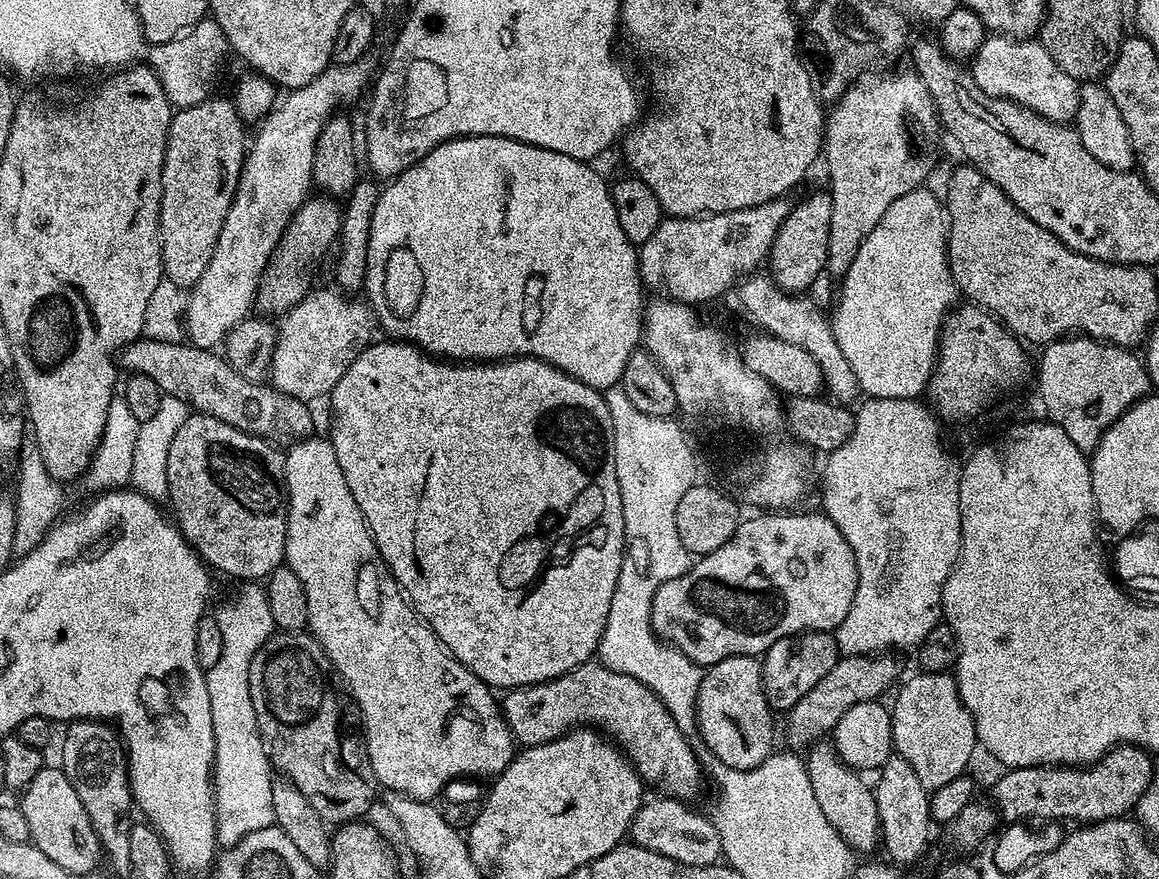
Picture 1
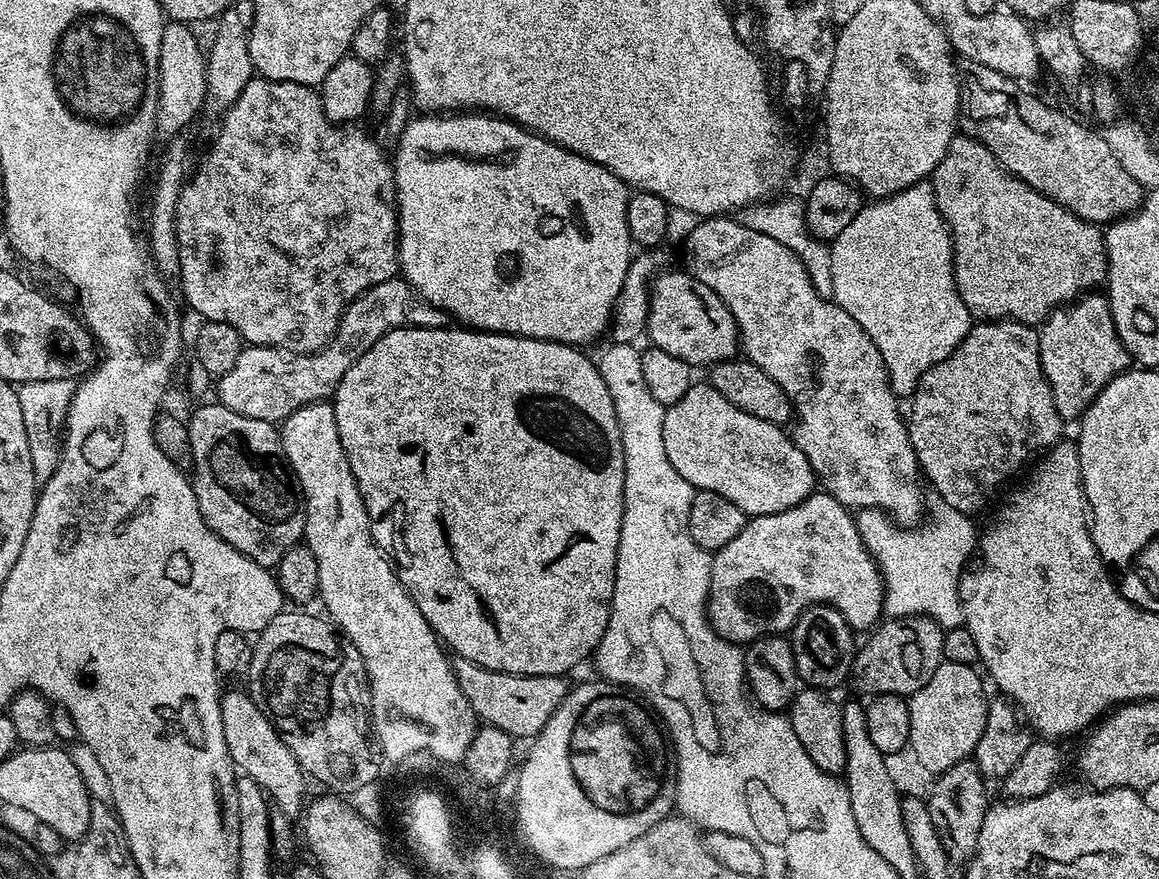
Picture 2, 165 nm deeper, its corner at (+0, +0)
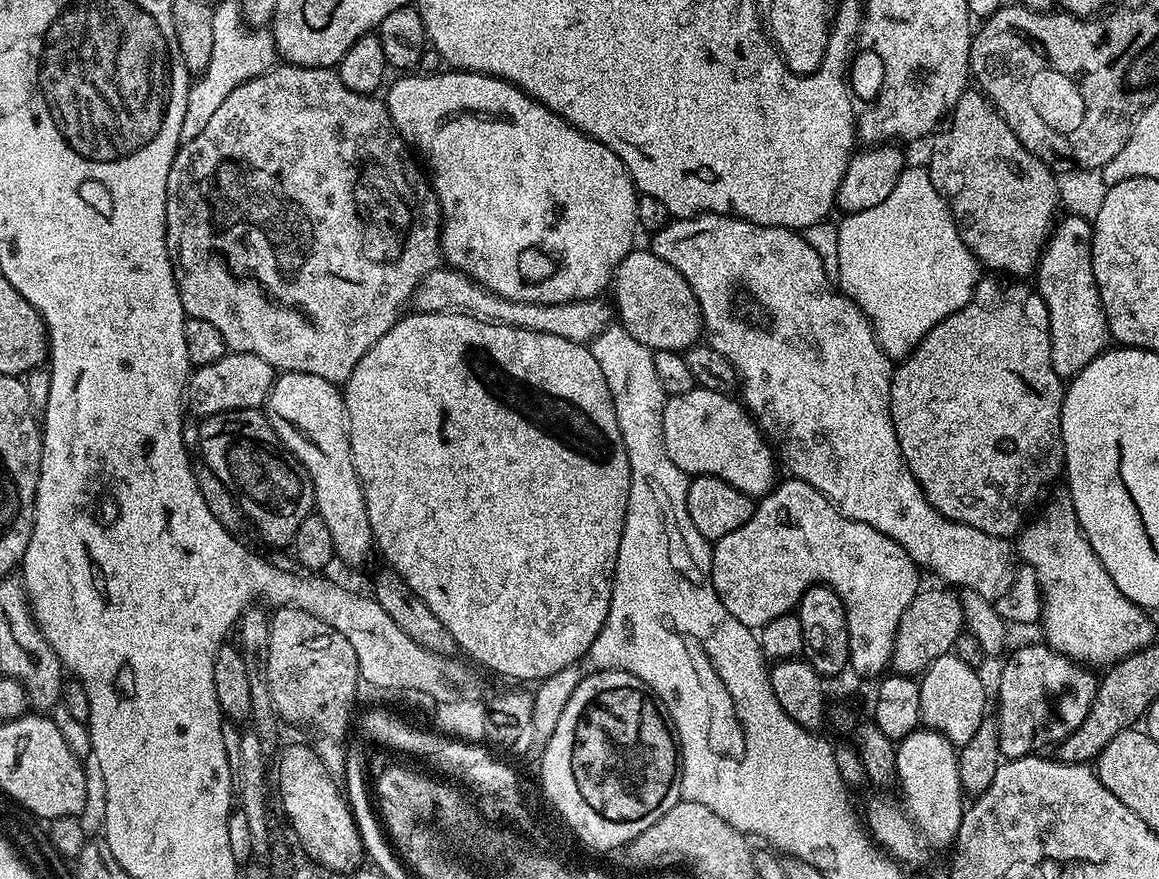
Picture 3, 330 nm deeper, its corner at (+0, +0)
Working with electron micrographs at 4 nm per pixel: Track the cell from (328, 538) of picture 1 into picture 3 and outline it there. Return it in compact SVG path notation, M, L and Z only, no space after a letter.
M280 372L273 379L272 390L268 393L266 415L281 444L308 471L308 477L312 480L312 489L316 495L314 508L322 518L322 522L326 522L326 530L330 530L333 553L339 559L341 556L348 564L362 563L367 558L368 551L373 551L374 541L364 501L364 490L360 487L360 479L354 470L354 462L352 461L352 451L348 441L348 425L344 415L344 397L341 389L326 378L318 378L318 374Z

